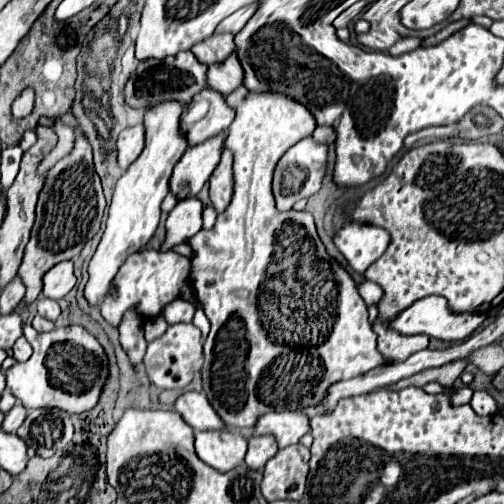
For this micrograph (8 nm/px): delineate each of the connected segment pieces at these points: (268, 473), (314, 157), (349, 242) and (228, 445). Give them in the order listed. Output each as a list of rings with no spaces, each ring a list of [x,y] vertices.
[[[296,443],[280,449],[264,467],[262,495],[268,501],[302,499],[308,475],[310,449]]]
[[[304,137],[282,155],[274,171],[274,198],[278,211],[290,209],[298,199],[310,197],[320,189],[326,169],[326,155],[328,155],[328,147],[316,143],[312,137]]]
[[[346,221],[334,235],[336,247],[344,253],[350,267],[364,273],[376,259],[380,259],[390,243],[390,233],[370,223]]]
[[[238,431],[196,433],[196,453],[210,467],[226,473],[238,467],[246,455],[246,437]]]

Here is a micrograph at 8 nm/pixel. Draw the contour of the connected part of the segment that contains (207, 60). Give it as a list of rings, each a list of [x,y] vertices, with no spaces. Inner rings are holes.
[[[224,33],[224,35],[212,35],[202,43],[196,43],[192,53],[198,57],[200,63],[204,65],[214,65],[222,63],[222,59],[228,59],[236,51],[234,45],[234,35]]]

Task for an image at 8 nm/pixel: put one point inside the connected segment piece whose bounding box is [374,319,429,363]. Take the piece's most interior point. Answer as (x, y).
(394, 346)

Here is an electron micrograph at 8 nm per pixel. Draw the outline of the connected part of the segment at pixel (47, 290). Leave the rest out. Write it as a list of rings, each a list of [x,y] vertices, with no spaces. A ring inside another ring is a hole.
[[[72,261],[56,263],[44,275],[44,295],[50,299],[62,299],[76,285],[76,277],[72,273]]]

